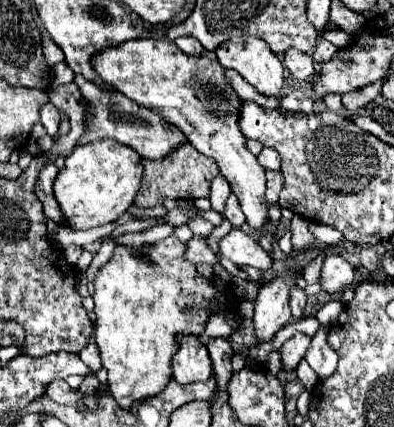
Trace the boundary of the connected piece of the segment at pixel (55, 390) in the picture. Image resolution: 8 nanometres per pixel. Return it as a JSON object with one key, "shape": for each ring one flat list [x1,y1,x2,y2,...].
{"shape":[[57,380,57,382,51,382,51,384,49,384,47,396,49,396,49,398,53,398,55,402,59,402,59,404,65,404,65,406,75,406,75,404,81,400,79,392,77,392,77,390,73,390,73,388,69,388,69,386,67,386,67,384,63,384,61,380]]}

